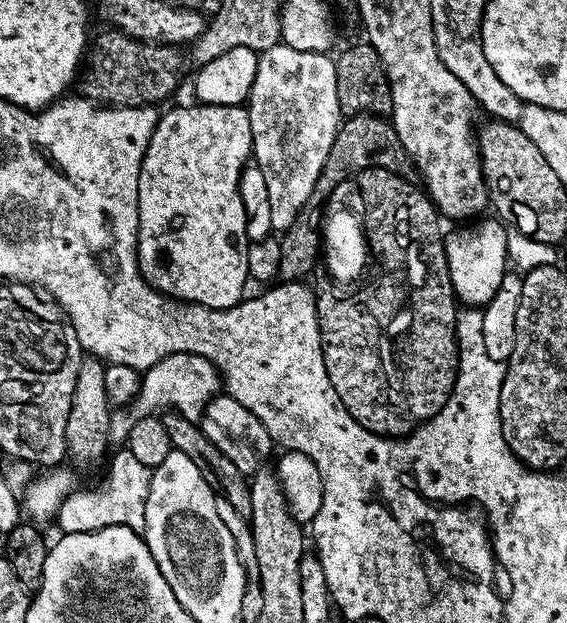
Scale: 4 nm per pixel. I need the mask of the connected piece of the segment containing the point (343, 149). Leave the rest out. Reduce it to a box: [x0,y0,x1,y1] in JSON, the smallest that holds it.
[307,112,408,208]

